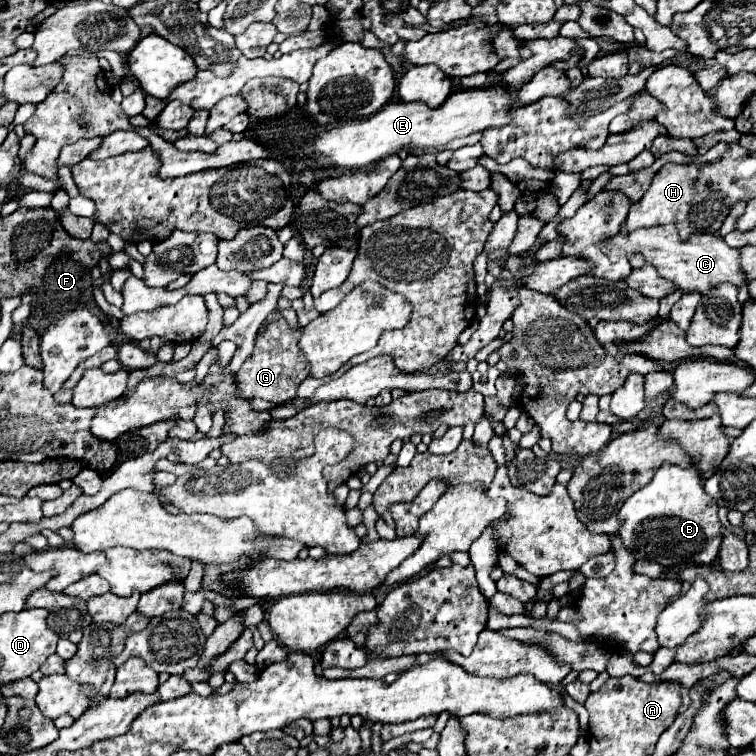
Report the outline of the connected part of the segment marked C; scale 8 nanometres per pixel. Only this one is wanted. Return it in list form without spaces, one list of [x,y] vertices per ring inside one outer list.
[[[672,224],[666,226],[654,226],[654,228],[640,228],[626,236],[618,234],[610,242],[602,246],[602,250],[612,258],[618,260],[620,256],[630,256],[634,252],[640,252],[648,264],[652,264],[662,278],[668,278],[676,282],[684,292],[698,292],[708,294],[708,290],[728,282],[736,288],[742,288],[748,284],[748,278],[744,278],[742,266],[740,266],[740,252],[730,248],[720,234],[692,234],[688,240],[680,240],[676,234],[676,228]]]

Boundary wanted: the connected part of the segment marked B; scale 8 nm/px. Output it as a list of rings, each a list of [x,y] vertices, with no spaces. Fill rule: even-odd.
[[[660,466],[654,478],[624,502],[618,518],[624,522],[618,536],[622,536],[624,546],[630,548],[638,560],[654,560],[670,568],[686,562],[712,564],[716,554],[720,554],[722,524],[718,504],[706,494],[696,468]]]

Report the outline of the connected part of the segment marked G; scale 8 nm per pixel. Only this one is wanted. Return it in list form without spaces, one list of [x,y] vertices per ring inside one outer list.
[[[272,312],[268,316],[266,332],[258,334],[256,346],[252,356],[242,364],[242,368],[236,372],[236,390],[240,398],[252,400],[262,398],[272,404],[284,404],[292,398],[296,398],[296,390],[304,378],[310,374],[310,366],[304,360],[304,356],[298,352],[298,338],[300,332],[294,332],[288,328],[286,320],[280,316],[280,312]]]

